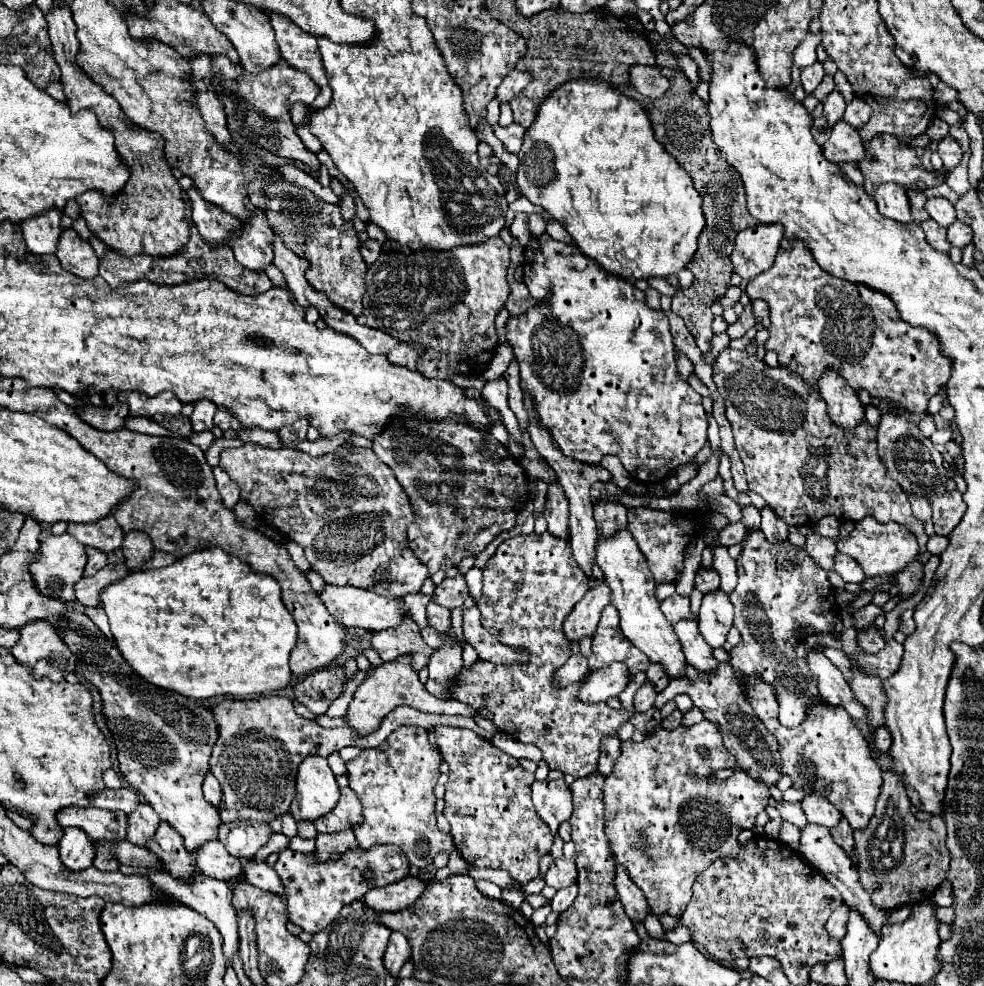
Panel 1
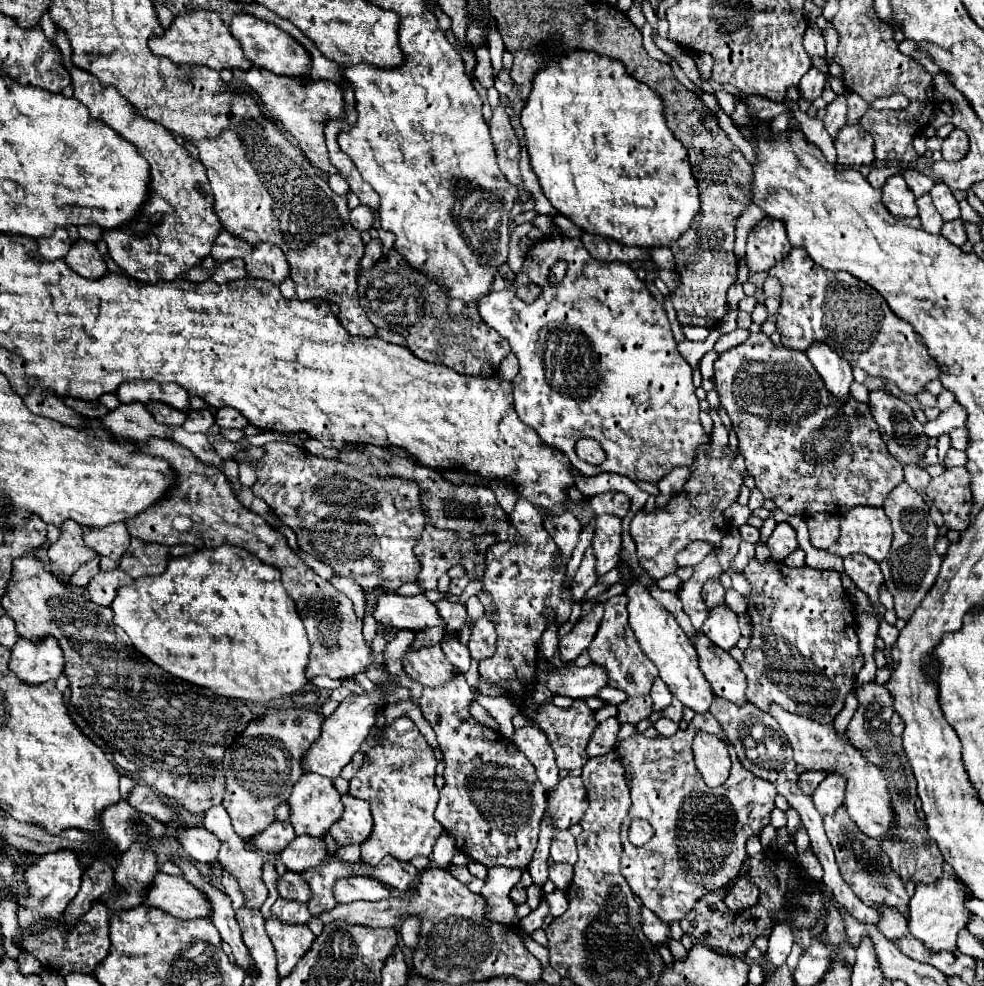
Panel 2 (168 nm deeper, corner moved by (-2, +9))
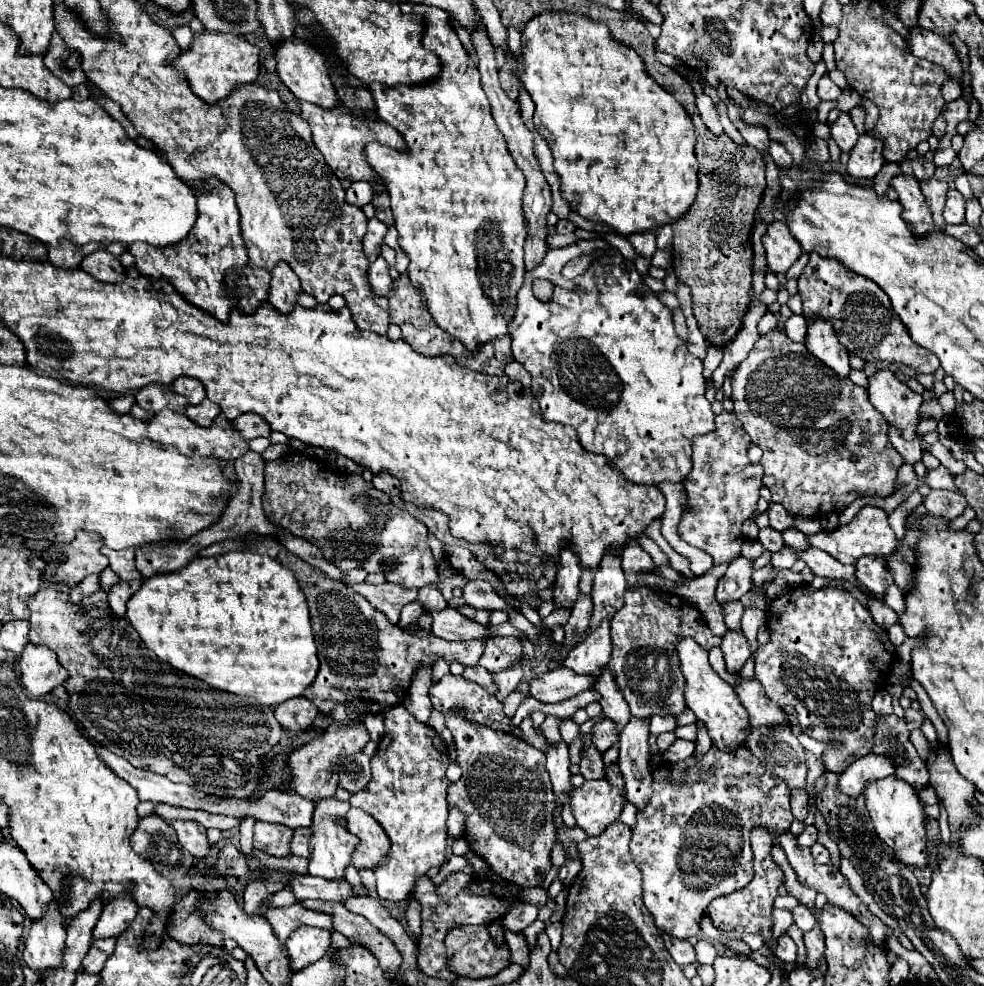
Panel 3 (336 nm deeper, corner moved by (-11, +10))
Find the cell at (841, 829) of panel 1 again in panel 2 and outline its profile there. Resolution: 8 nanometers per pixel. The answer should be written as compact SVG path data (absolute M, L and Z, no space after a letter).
M839 807L839 811L835 811L835 815L825 815L823 823L825 823L827 837L833 845L833 851L835 851L837 863L839 863L839 871L841 871L845 883L851 887L851 891L869 907L873 907L873 909L879 909L883 905L895 907L907 919L909 895L907 895L905 885L903 885L901 877L897 875L897 871L891 869L891 861L883 853L881 843L863 835L859 831L859 827L855 827L855 823L851 823L851 817L847 815L845 807Z

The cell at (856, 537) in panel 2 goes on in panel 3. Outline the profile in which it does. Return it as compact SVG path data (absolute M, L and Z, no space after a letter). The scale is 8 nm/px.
M862 506L850 524L840 526L834 532L818 532L810 537L807 536L807 539L812 546L826 550L842 564L854 564L860 556L866 556L866 554L888 556L896 550L896 542L898 542L894 530L888 524L888 512L876 506Z

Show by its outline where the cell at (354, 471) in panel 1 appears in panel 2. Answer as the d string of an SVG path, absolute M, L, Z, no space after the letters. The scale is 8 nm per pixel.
M269 443L265 457L257 463L255 471L257 471L257 481L255 481L255 485L251 487L251 491L253 491L259 499L263 499L263 501L271 507L271 511L273 511L287 527L291 527L291 529L295 531L297 541L299 541L299 547L301 547L307 555L311 555L311 557L315 557L317 561L321 561L321 563L333 567L333 571L335 571L339 577L351 577L351 579L357 581L363 589L373 589L373 587L379 587L379 585L385 587L385 589L397 589L397 587L401 587L403 583L411 583L411 581L417 579L421 567L419 567L419 561L415 559L413 547L415 547L415 543L417 543L417 539L419 539L419 535L421 535L421 531L423 531L423 527L425 527L425 515L423 515L423 511L421 511L421 507L419 507L419 487L417 487L413 481L395 479L395 477L383 479L383 477L377 475L377 471L373 469L373 465L367 465L365 469L359 469L359 467L351 467L351 465L341 463L341 461L335 461L335 459L319 459L319 457L315 457L315 455L307 453L305 449L295 447L295 445L291 445L291 443Z

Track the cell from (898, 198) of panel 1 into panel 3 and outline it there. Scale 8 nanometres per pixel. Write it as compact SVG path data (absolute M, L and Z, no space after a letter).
M898 174L890 180L890 184L898 192L898 200L904 208L902 218L910 224L910 228L916 234L926 234L928 230L934 230L936 226L932 226L932 216L916 178L912 178L912 174Z

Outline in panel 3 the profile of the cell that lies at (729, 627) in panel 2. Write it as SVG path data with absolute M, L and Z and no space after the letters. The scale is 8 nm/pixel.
M726 630L726 634L722 636L720 650L724 654L728 672L738 672L752 654L748 638L744 636L742 630Z

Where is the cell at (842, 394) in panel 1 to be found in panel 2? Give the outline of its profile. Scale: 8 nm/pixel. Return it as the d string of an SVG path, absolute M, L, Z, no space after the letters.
M813 343L811 349L805 351L817 373L823 377L825 387L837 397L845 399L849 397L849 387L853 383L851 367L845 359L839 359L831 347L823 347L823 343Z

